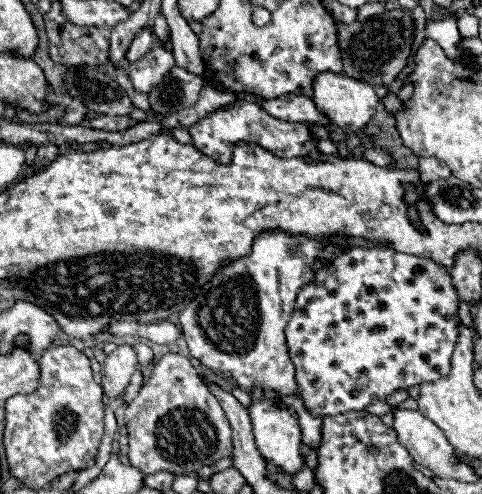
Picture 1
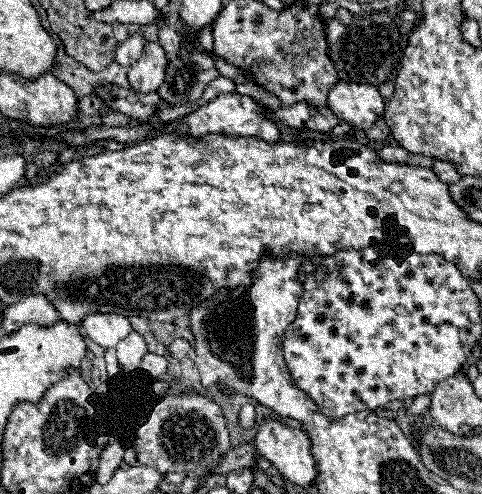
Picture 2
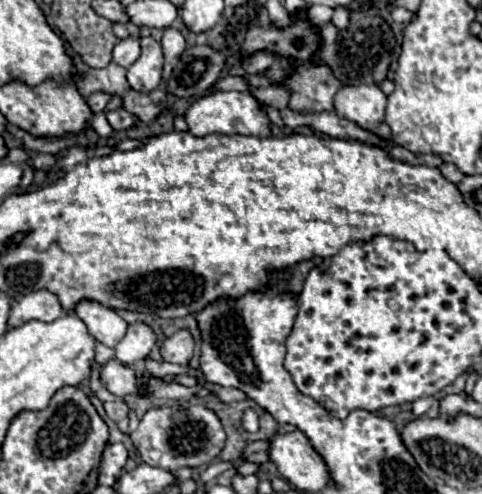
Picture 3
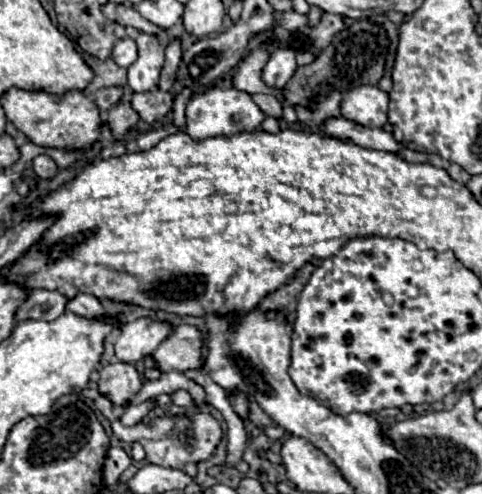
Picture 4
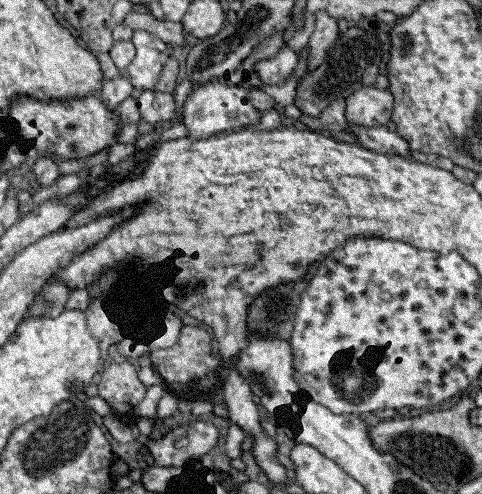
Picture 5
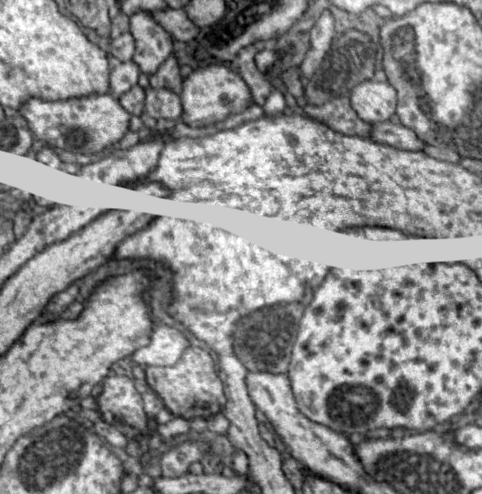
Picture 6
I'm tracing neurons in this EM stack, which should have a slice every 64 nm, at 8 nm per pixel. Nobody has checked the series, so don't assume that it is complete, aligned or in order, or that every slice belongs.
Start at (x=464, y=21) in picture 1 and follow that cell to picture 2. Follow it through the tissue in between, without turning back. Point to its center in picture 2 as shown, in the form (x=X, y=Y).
(x=475, y=4)

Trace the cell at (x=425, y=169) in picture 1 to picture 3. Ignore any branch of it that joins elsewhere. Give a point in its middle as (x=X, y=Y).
(x=451, y=172)

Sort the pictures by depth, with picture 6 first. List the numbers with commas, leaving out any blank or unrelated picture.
6, 5, 4, 3, 2, 1

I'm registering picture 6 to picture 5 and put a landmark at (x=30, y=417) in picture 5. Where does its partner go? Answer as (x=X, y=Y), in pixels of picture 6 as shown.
(x=29, y=425)

